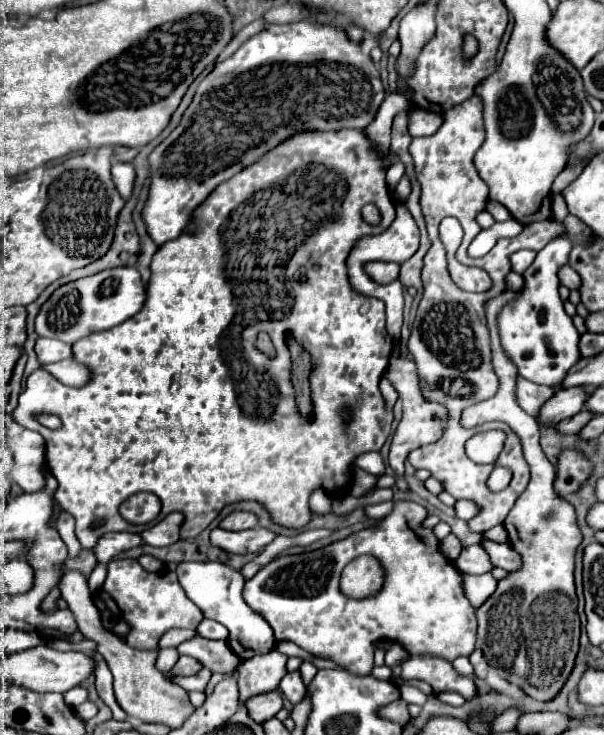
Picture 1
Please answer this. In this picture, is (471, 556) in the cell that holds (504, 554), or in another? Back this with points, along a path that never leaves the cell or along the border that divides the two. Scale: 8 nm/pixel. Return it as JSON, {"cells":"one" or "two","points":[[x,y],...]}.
{"cells":"two","points":[[482,543],[484,549],[486,549],[486,551],[490,554],[492,563],[495,564],[495,566]]}

